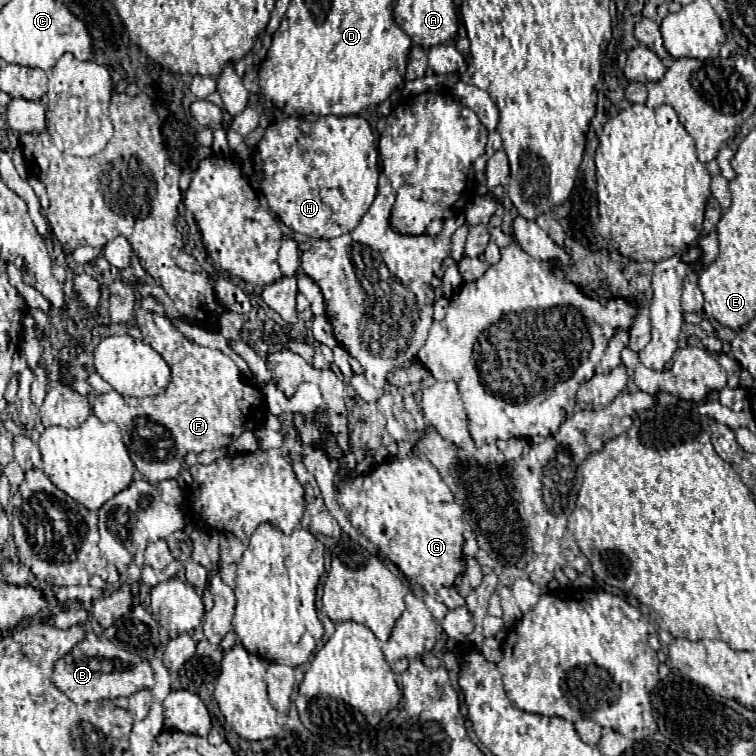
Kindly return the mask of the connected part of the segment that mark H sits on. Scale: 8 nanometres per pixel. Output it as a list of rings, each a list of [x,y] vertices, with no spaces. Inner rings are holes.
[[[327,115],[327,117],[317,117],[315,121],[307,121],[307,119],[301,119],[301,117],[277,117],[265,131],[263,139],[259,141],[257,145],[257,151],[261,155],[261,173],[263,173],[263,179],[261,179],[261,193],[267,197],[269,201],[269,207],[275,215],[279,215],[279,219],[293,231],[299,231],[311,239],[333,239],[333,237],[339,237],[343,233],[349,233],[353,231],[361,217],[367,213],[367,209],[371,207],[375,195],[377,195],[377,181],[379,181],[379,153],[377,153],[377,147],[375,147],[375,137],[373,137],[373,131],[371,131],[371,125],[367,123],[367,119],[359,117],[359,115],[353,115],[353,117],[335,117],[335,115]]]

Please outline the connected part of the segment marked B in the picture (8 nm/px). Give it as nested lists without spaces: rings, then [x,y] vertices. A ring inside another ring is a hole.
[[[87,633],[87,637],[73,647],[69,655],[55,663],[53,683],[77,705],[87,701],[101,699],[117,699],[131,697],[141,689],[151,689],[155,685],[155,675],[151,663],[135,653],[121,651],[109,639],[99,639],[95,633]],[[133,659],[141,659],[141,663],[133,663]]]

